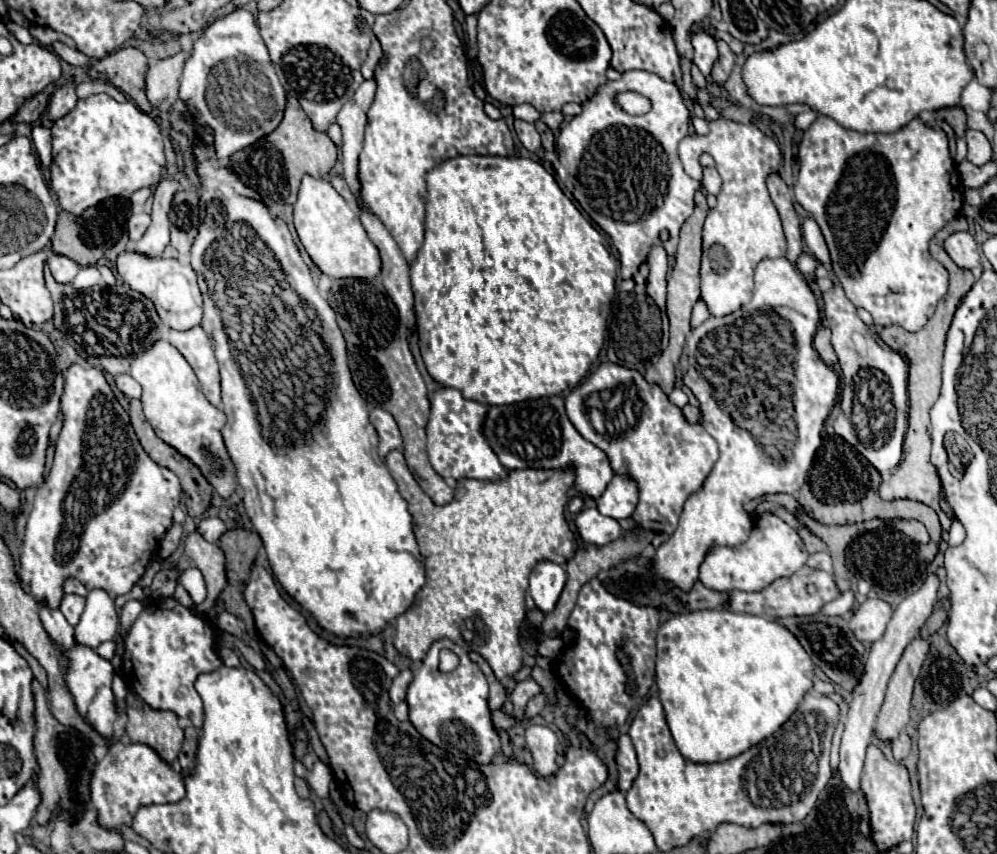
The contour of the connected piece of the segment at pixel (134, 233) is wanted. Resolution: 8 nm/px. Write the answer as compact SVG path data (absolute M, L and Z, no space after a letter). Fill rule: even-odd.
M133 214L129 218L129 222L127 222L131 240L139 240L145 234L145 230L147 230L149 224L151 224L151 216L149 214Z

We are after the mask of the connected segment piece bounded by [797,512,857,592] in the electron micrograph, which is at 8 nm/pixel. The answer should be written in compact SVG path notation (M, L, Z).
M797 514L797 518L815 534L819 536L827 546L829 546L829 554L833 558L833 574L835 574L835 582L837 582L837 588L841 592L849 590L849 578L851 574L847 572L845 568L845 548L847 544L851 542L851 538L857 534L857 526L851 524L851 526L825 526L817 520L811 520L807 522L807 516L805 514Z

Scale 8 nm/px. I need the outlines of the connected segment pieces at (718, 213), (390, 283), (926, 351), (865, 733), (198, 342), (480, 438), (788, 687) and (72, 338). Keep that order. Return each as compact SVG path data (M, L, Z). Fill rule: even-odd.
M709 120L707 136L687 136L679 144L679 156L683 164L693 164L697 158L707 152L715 160L715 168L721 174L723 186L717 194L717 206L709 210L703 224L703 260L701 260L701 300L707 304L711 316L727 316L747 304L753 296L753 270L763 258L785 256L787 242L781 228L781 220L775 204L771 202L765 178L771 172L777 172L781 166L779 146L765 136L755 124L739 124L733 120Z
M359 208L359 218L361 218L363 228L367 230L371 242L379 248L379 254L381 254L381 260L383 260L381 276L383 276L383 286L385 286L387 294L397 304L403 322L409 328L415 328L413 292L411 292L411 282L409 282L409 264L407 264L407 260L403 258L403 254L401 254L397 242L393 240L393 236L387 232L383 222L375 214Z
M957 216L953 218L951 222L947 222L947 226L943 226L943 230L939 230L939 234L933 236L931 244L929 244L929 250L931 250L931 256L935 260L939 260L947 272L949 272L949 290L945 294L945 298L941 300L941 304L937 306L935 314L931 316L931 320L927 322L927 326L923 326L923 330L919 332L907 332L899 326L889 326L889 328L883 328L881 330L881 338L895 350L899 352L901 356L907 358L909 362L909 430L905 434L905 442L903 442L903 462L899 464L897 472L883 480L881 486L879 486L879 496L883 500L897 500L897 498L907 498L907 500L917 500L917 502L923 502L927 506L931 506L939 520L941 520L941 526L943 526L943 532L949 530L951 522L949 518L941 512L939 508L939 492L941 492L941 482L939 482L939 476L937 476L937 470L935 466L929 462L929 452L931 452L931 434L929 434L929 410L931 406L935 404L935 400L939 398L939 388L941 388L941 360L943 360L943 348L945 348L945 336L947 336L947 330L949 330L949 324L953 320L953 314L961 302L961 298L969 292L969 288L973 286L975 278L969 270L963 270L959 268L951 258L949 254L943 250L943 240L953 234L953 232L959 232L959 230L967 230L967 220L963 216Z
M929 574L923 582L923 586L907 596L897 610L893 612L891 622L887 624L887 630L883 634L883 638L879 638L879 642L875 642L871 646L871 652L867 656L867 662L863 666L863 674L859 678L859 686L855 686L855 690L849 696L849 710L847 710L847 720L845 720L845 732L843 732L843 740L841 740L841 762L839 762L839 772L841 772L841 782L851 788L857 790L859 782L861 782L861 774L863 774L863 760L865 760L865 750L871 742L871 734L873 734L873 724L875 724L875 716L879 712L879 706L883 704L883 696L887 690L887 682L903 654L903 650L907 648L907 644L919 634L921 626L925 624L925 620L931 616L933 606L937 602L937 590L939 590L939 576L937 574Z
M201 326L191 330L171 330L169 344L173 344L181 356L191 364L197 374L205 398L213 406L221 406L221 388L219 388L219 366L213 354L213 342Z
M439 388L431 402L431 416L427 424L427 454L435 472L443 478L475 478L475 480L497 480L507 476L507 470L489 448L487 438L481 434L487 408L479 402L465 400L459 390Z
M697 610L697 612L689 612L689 614L669 618L657 632L657 686L659 686L659 700L661 700L663 708L665 708L667 724L669 724L669 730L673 734L673 738L675 738L675 744L677 744L679 752L687 760L693 760L693 762L729 760L733 756L743 754L751 746L759 744L767 736L771 736L797 710L799 702L803 700L803 694L807 694L813 688L813 680L815 680L815 672L813 672L811 656L803 650L803 646L799 646L799 640L795 638L795 634L791 634L777 620L769 620L769 618L755 616L755 614L735 614L731 610Z
M45 270L45 284L55 302L55 324L65 334L67 342L75 346L77 354L91 366L103 368L117 376L129 372L131 362L163 338L161 320L155 306L143 294L131 290L127 284L109 288L95 286L87 292L77 292L71 284L57 284L49 270Z

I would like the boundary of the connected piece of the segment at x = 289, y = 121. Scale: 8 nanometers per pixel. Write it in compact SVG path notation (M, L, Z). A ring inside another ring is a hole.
M287 98L285 116L275 132L259 140L257 144L247 146L245 150L233 154L227 162L227 168L233 170L239 180L255 190L267 206L273 204L295 204L301 178L311 174L313 178L323 178L337 162L337 146L323 132L315 132L311 120L299 106L297 98Z

